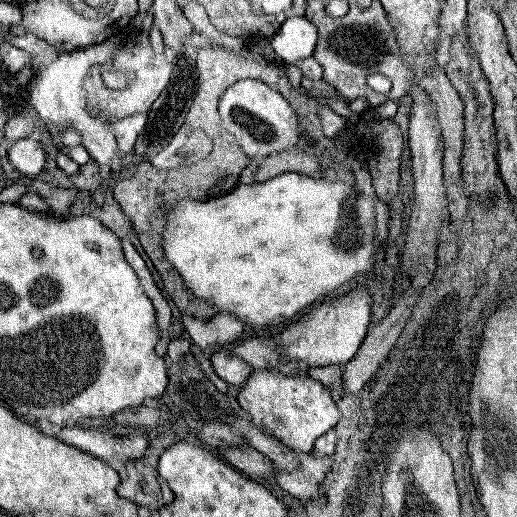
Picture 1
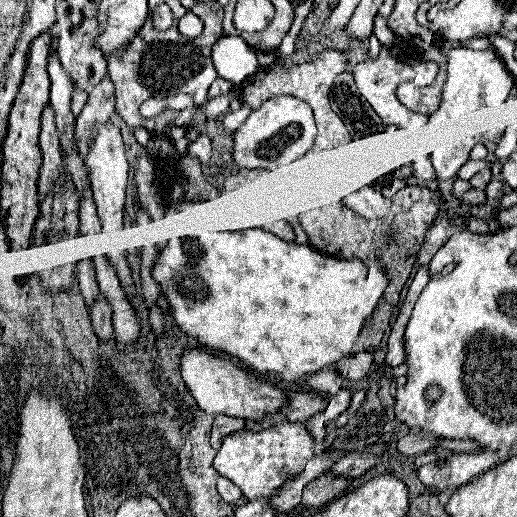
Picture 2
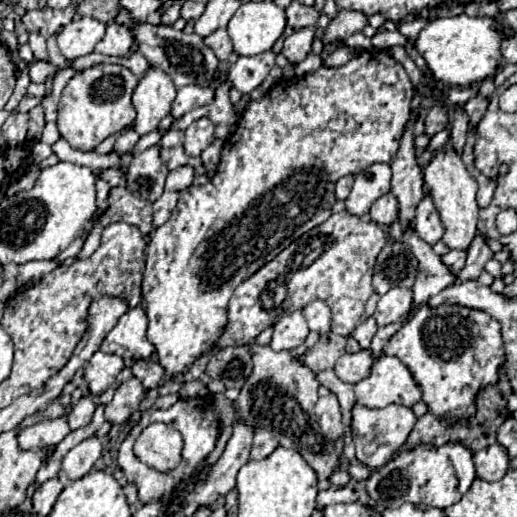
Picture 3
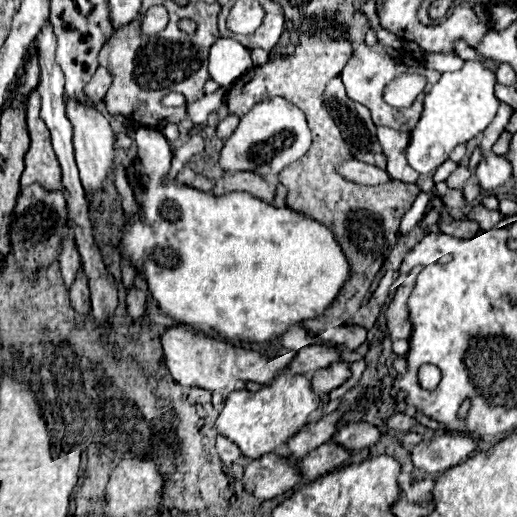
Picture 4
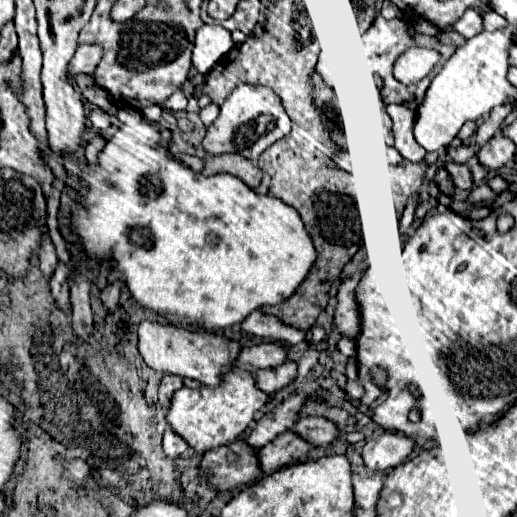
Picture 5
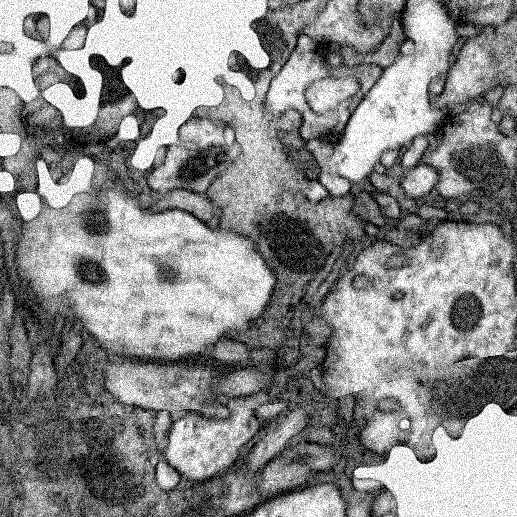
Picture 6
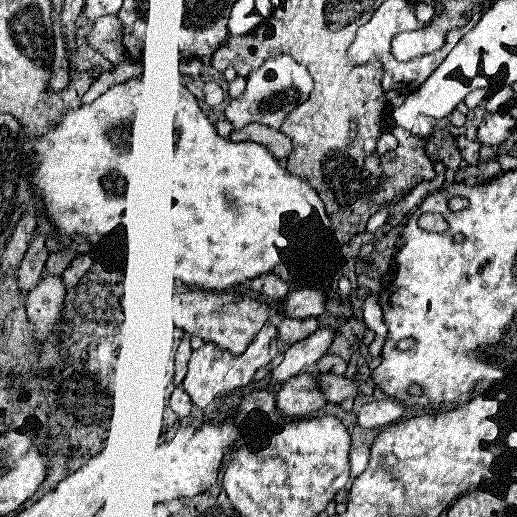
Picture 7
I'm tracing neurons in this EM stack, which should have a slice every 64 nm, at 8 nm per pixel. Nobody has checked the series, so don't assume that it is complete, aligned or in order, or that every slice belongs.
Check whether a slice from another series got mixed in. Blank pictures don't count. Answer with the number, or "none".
3

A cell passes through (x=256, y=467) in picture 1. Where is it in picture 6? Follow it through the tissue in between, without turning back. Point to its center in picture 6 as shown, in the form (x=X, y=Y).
(x=286, y=471)

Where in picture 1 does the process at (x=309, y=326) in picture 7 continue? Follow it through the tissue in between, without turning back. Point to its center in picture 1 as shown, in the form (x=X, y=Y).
(x=235, y=372)

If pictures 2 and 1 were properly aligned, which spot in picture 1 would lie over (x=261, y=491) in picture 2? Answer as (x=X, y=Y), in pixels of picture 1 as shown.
(x=296, y=442)

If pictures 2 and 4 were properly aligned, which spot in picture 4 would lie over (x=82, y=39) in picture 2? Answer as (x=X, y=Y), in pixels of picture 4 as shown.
(x=77, y=38)

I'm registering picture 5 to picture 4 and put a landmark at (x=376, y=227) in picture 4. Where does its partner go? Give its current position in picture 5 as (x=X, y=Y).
(x=352, y=215)

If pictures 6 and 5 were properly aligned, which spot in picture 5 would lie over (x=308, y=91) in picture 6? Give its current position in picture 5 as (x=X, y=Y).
(x=390, y=56)

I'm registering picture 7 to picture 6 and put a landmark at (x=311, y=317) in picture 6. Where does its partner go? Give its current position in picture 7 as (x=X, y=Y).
(x=372, y=249)

